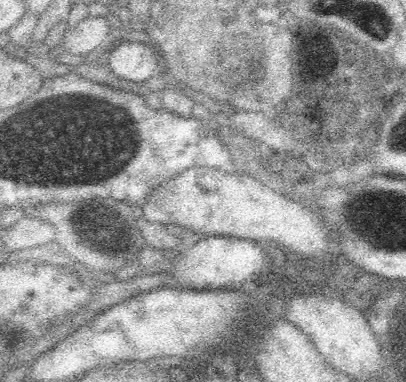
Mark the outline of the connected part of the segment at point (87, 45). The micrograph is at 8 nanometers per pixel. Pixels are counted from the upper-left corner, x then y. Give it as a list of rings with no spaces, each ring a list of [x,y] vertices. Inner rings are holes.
[[[90,16],[86,20],[82,20],[80,24],[68,28],[60,46],[64,44],[68,48],[68,52],[74,52],[74,54],[88,54],[90,50],[94,50],[96,46],[100,46],[106,40],[108,30],[110,30],[110,24],[108,24],[107,16],[104,18]]]

